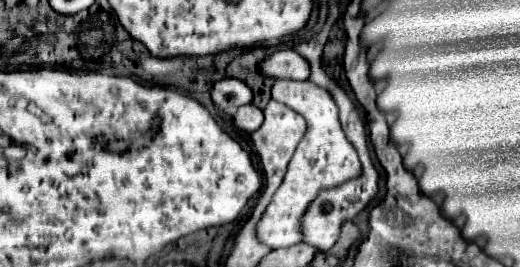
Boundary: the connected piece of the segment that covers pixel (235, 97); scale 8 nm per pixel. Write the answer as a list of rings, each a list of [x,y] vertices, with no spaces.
[[[222,78],[214,82],[214,86],[210,88],[210,96],[212,102],[228,116],[232,116],[240,106],[252,102],[252,90],[236,78]]]

